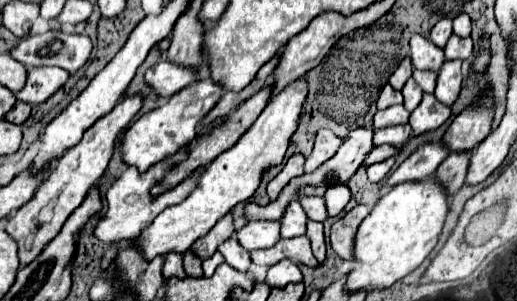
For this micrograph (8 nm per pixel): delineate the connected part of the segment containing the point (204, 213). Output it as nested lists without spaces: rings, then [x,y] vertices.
[[[304,78],[288,84],[264,108],[264,112],[250,126],[250,130],[230,150],[222,152],[208,164],[208,168],[204,168],[196,190],[184,202],[170,206],[164,212],[160,212],[160,216],[156,216],[156,220],[136,238],[148,260],[168,252],[186,252],[200,236],[208,234],[210,228],[222,216],[226,216],[238,202],[246,202],[254,194],[254,190],[260,184],[264,168],[282,162],[290,136],[296,130],[304,98],[306,98]]]

